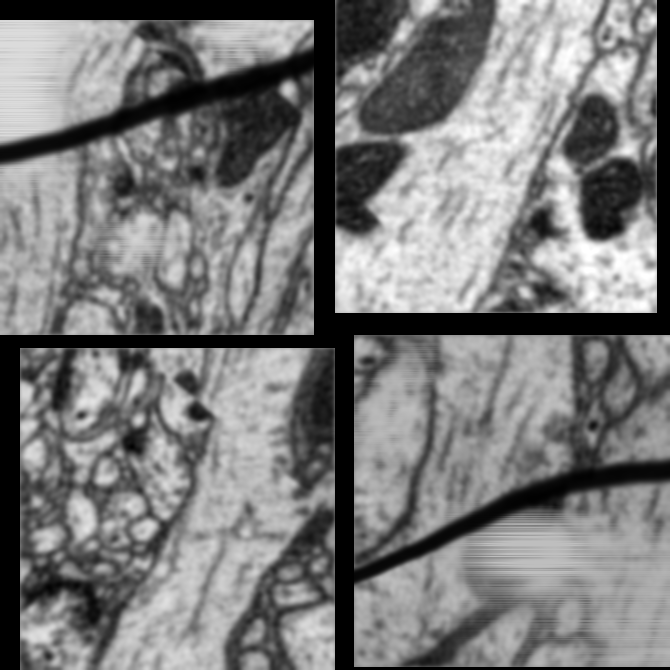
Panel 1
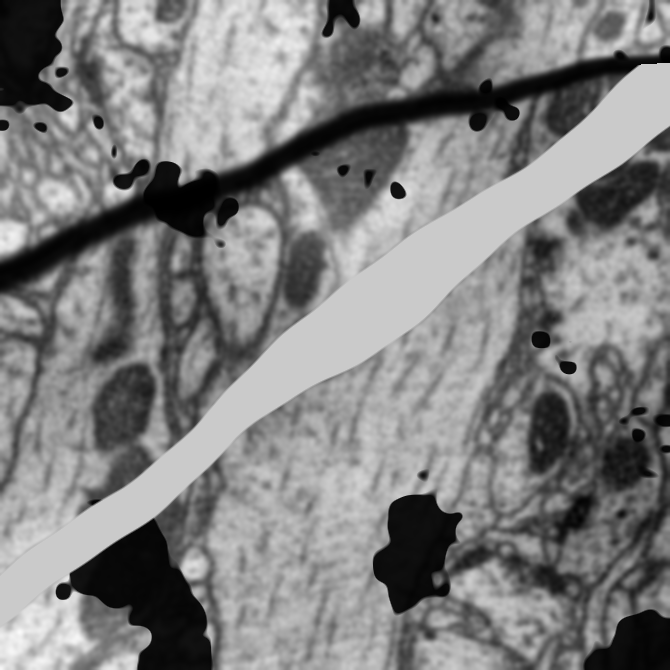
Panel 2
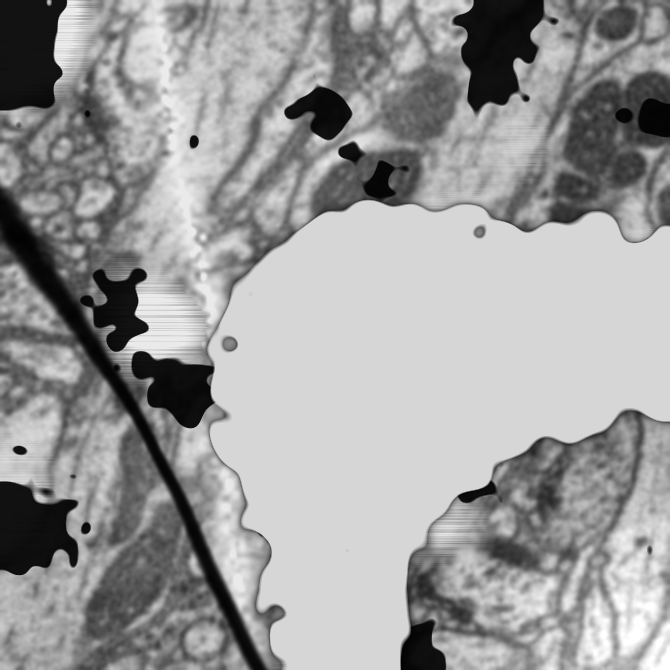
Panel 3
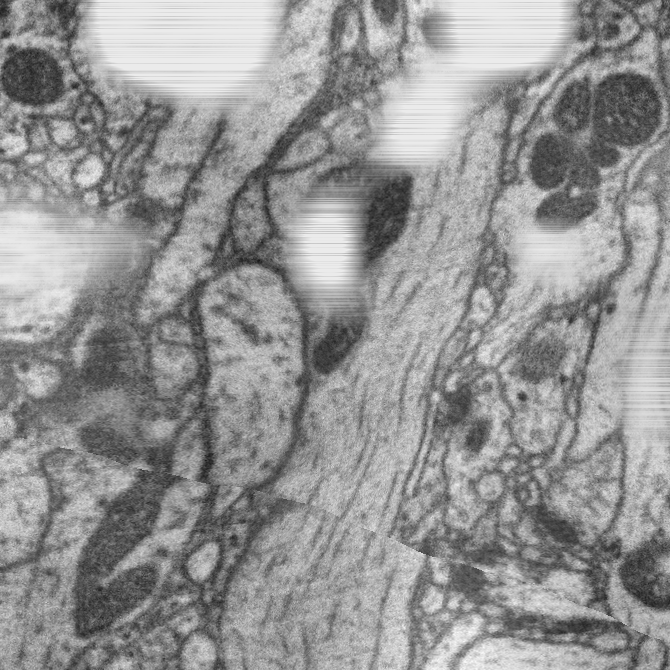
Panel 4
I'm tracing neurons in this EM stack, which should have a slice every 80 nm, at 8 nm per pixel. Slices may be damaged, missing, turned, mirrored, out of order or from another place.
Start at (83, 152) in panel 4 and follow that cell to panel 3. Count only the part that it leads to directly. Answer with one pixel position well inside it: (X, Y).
(33, 202)

